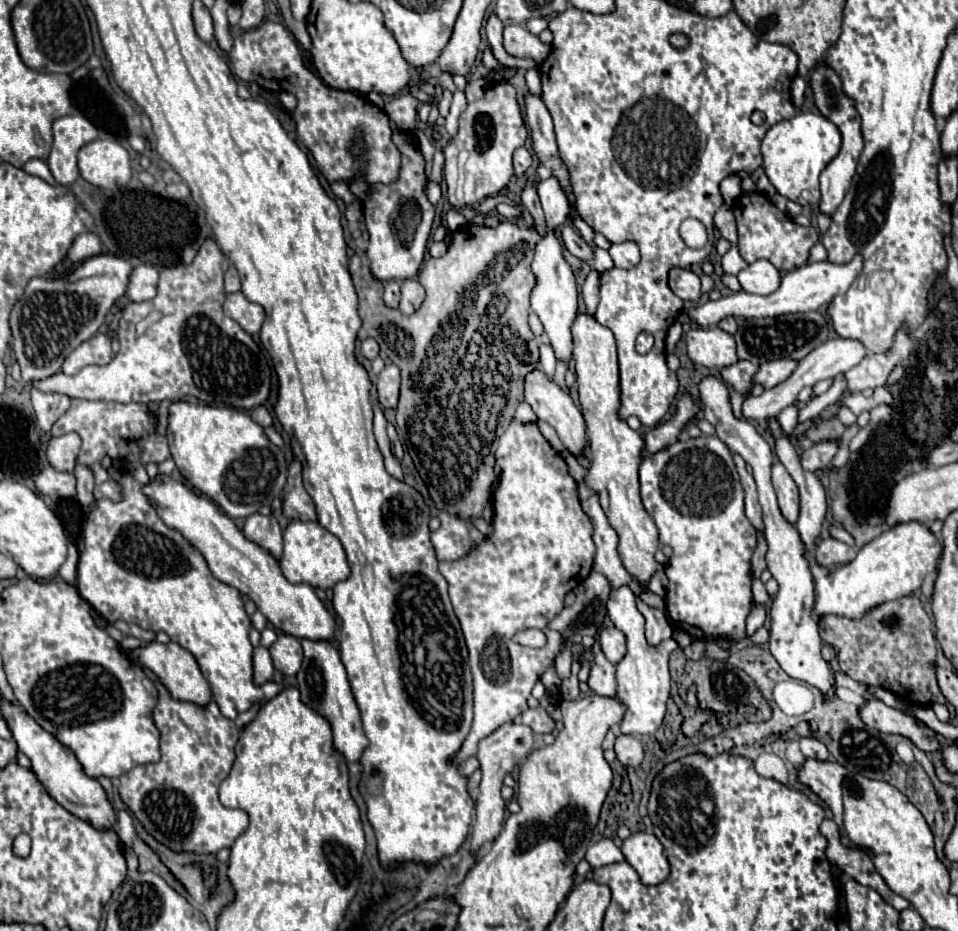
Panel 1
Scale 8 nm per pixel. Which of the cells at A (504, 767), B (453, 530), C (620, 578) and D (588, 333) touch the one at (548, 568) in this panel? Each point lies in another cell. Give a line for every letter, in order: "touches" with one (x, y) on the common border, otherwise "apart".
A: touches (491, 733)
B: touches (460, 557)
C: touches (592, 532)
D: touches (577, 492)

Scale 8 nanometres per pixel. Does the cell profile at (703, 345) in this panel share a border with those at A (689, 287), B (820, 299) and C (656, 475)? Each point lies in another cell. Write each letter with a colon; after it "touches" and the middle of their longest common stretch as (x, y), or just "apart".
A: apart
B: touches (704, 328)
C: apart

